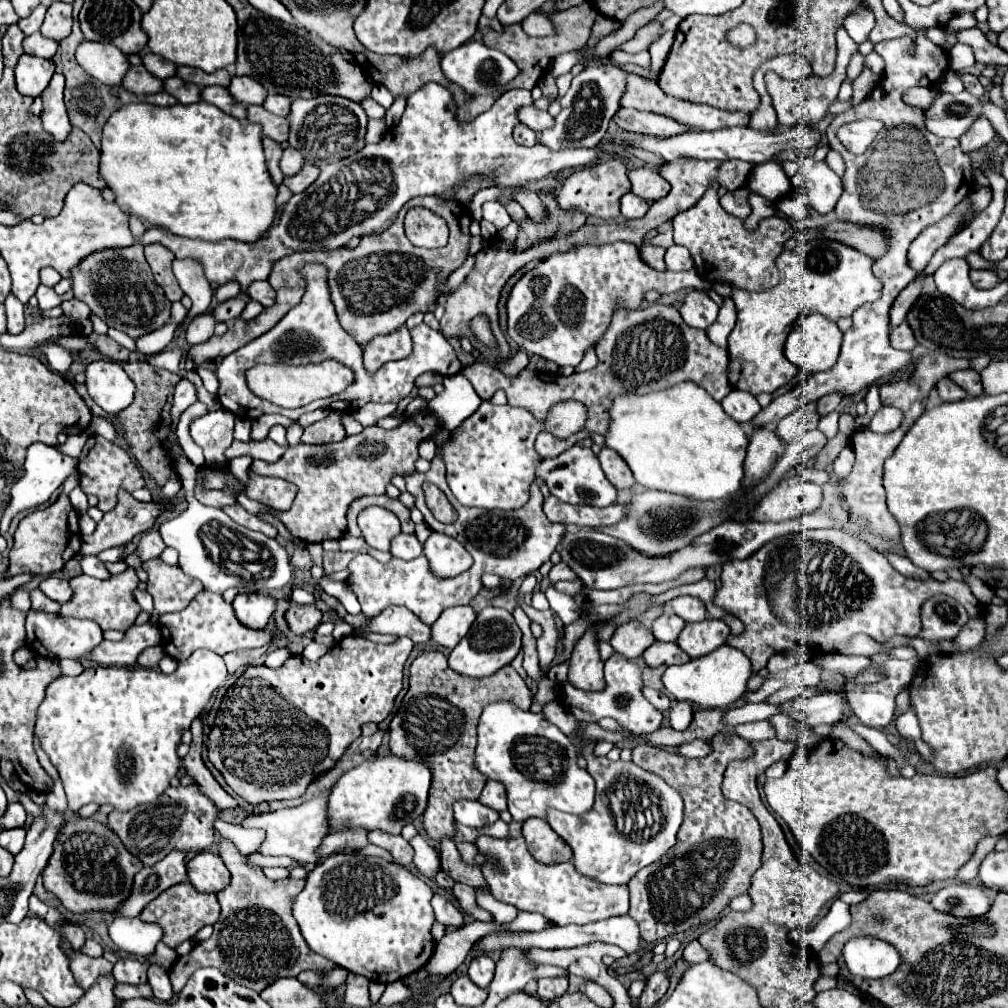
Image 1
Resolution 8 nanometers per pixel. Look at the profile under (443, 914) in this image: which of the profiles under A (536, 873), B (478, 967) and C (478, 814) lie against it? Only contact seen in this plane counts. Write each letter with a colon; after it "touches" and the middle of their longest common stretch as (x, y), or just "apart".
A: apart
B: apart
C: apart

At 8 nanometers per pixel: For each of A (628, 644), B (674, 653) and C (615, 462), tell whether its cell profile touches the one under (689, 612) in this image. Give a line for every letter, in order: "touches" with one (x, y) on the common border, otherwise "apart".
A: apart
B: apart
C: apart

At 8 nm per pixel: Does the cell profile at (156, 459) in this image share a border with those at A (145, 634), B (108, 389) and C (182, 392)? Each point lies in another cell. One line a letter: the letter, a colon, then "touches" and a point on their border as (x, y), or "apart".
A: apart
B: touches (134, 385)
C: touches (172, 402)

